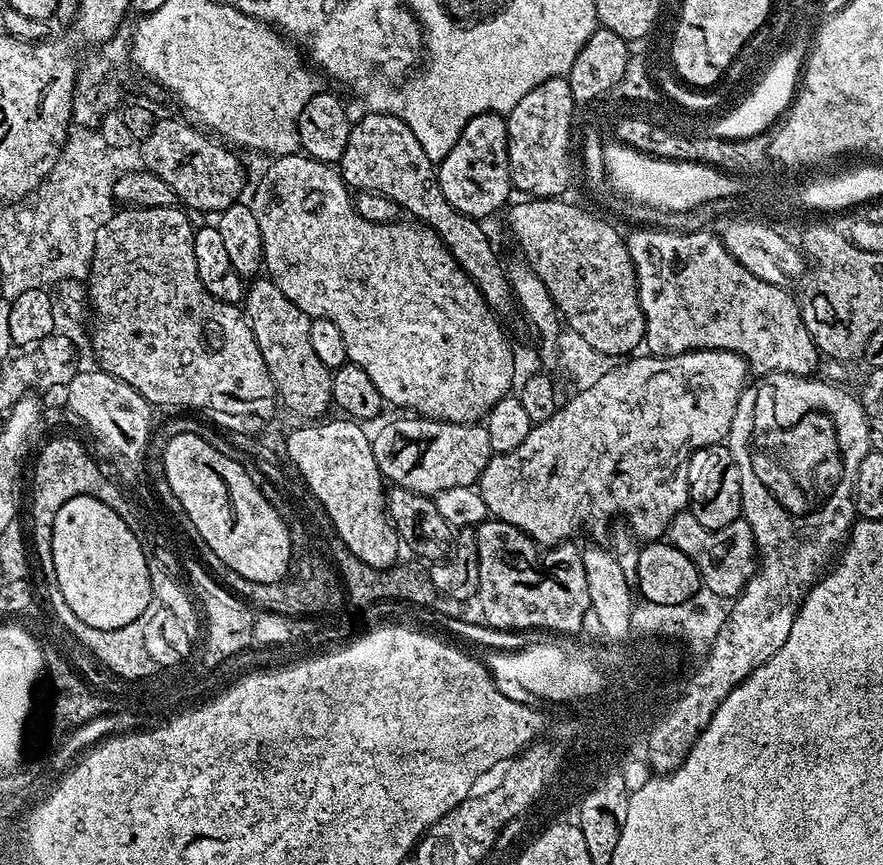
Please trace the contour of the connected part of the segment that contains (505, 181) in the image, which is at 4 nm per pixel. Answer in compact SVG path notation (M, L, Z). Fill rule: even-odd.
M483 112L470 118L462 134L458 134L458 142L454 142L450 154L439 161L438 171L442 194L446 194L446 202L450 202L454 210L462 210L462 214L467 216L485 218L500 207L503 209L509 203L508 195L514 192L508 161L507 119L499 112Z

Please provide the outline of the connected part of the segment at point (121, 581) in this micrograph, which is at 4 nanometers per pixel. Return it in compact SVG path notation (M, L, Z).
M98 496L70 498L70 502L66 502L66 506L62 506L62 510L58 510L52 527L52 554L53 562L50 567L52 574L57 576L56 584L62 590L62 598L66 598L66 606L70 606L70 610L74 610L74 614L78 614L78 618L82 618L82 622L86 622L86 626L94 626L98 630L121 628L130 622L134 622L134 618L138 618L138 614L142 614L142 610L146 610L146 606L153 603L150 574L148 573L146 558L143 556L142 546L131 533L130 527L126 526L126 522L118 516L116 510L106 502L102 502Z

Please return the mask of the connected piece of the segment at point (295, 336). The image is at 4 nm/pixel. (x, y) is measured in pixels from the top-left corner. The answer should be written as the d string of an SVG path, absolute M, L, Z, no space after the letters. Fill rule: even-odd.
M271 278L253 279L247 285L242 307L248 325L254 330L258 350L262 350L270 378L274 378L279 403L300 416L308 416L304 418L323 417L323 412L333 407L333 369L322 366L320 359L314 355L310 342L310 322L313 317L298 310L298 306L294 306L294 302L290 302L290 298L278 290Z

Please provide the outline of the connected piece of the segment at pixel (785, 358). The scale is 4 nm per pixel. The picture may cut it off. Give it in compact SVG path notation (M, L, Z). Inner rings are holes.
M637 227L627 233L626 239L630 250L630 258L634 262L638 298L640 299L642 314L644 315L644 344L651 355L677 356L683 352L698 352L701 348L713 348L714 350L726 350L727 352L743 356L749 369L756 374L791 372L794 376L805 376L808 378L815 373L812 371L815 370L816 363L821 363L822 357L802 322L802 314L800 313L797 297L793 293L791 296L787 287L771 284L770 282L762 282L762 278L754 278L754 274L750 274L750 270L746 270L746 266L742 266L742 262L738 262L732 257L730 250L726 250L726 246L720 241L720 237L715 231L674 232L674 230L664 231L658 228Z

